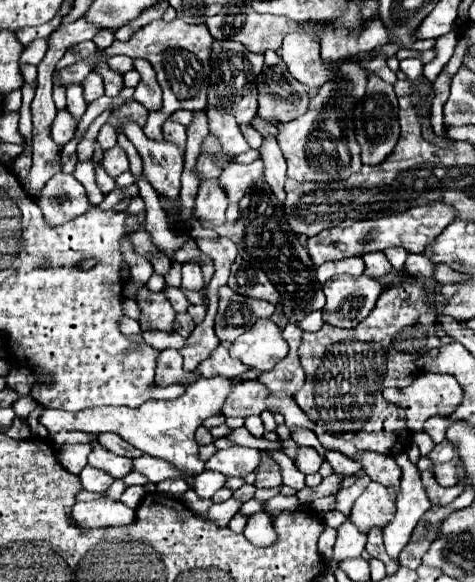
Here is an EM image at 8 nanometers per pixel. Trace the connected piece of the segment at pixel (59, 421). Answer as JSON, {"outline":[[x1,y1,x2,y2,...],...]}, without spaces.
{"outline":[[199,376,195,382,185,384,185,392,175,400,147,400,139,408,99,406,99,408,81,410,81,412,45,410,41,416,41,424,49,430,49,434,55,434,61,430,65,430,65,432,79,430,79,432,89,432,89,434,113,432,149,456,163,458,167,462,175,464,179,470,189,470,193,474,201,474,203,462,199,460,199,454,197,454,199,444,195,442,193,434,205,418,221,412,221,406,231,388,233,388,233,382,227,378]]}

